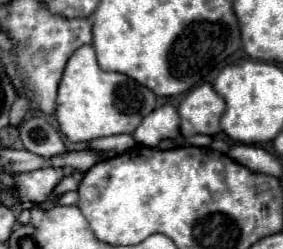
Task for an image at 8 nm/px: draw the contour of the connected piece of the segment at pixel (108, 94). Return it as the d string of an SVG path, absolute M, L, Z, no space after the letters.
M82 45L68 59L64 75L60 79L56 97L56 119L60 123L60 131L70 141L88 143L98 137L132 133L154 107L156 95L150 89L122 73L102 71L96 63L92 45Z

